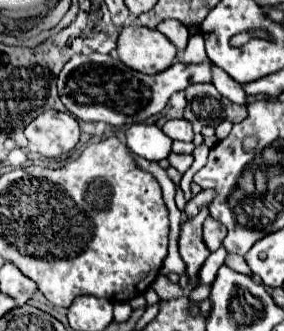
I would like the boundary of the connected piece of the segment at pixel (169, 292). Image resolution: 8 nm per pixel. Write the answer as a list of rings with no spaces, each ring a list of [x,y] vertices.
[[[158,276],[152,284],[154,292],[162,298],[162,300],[170,300],[170,298],[178,298],[183,295],[183,290],[179,284],[172,284],[167,276]]]

